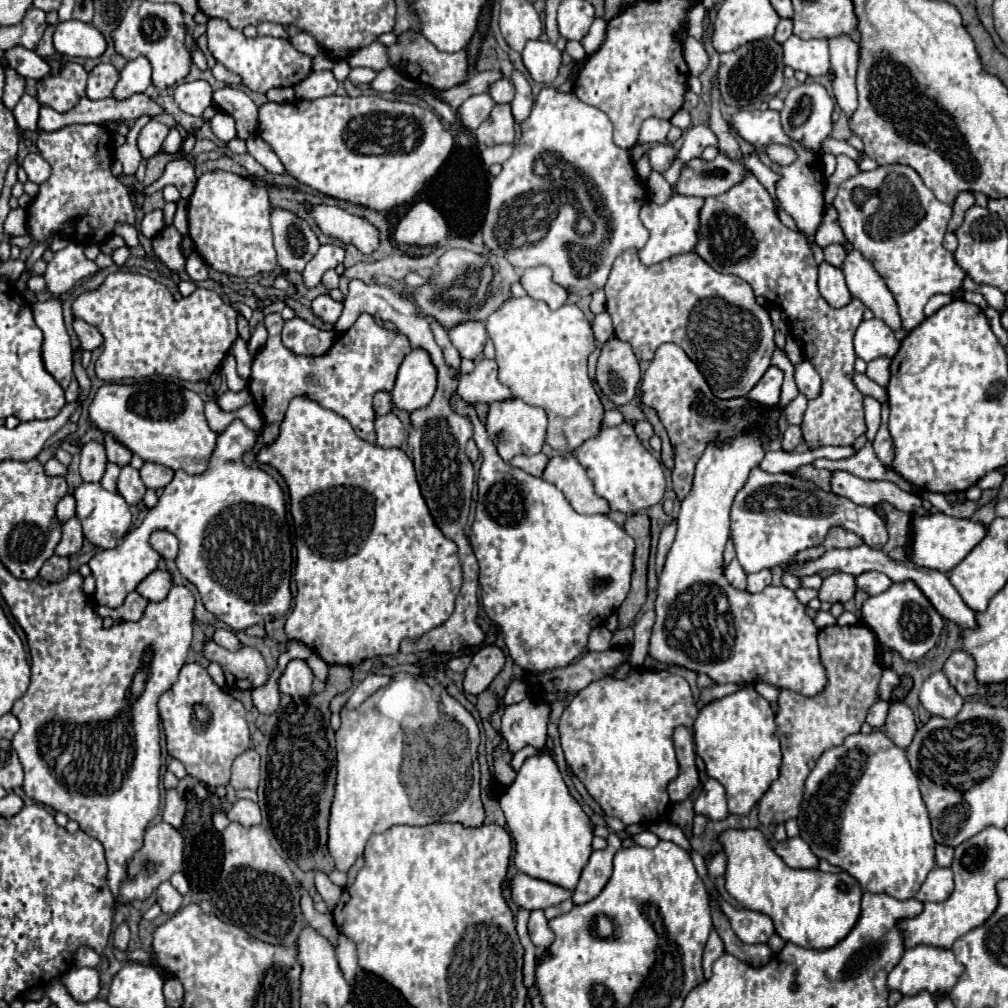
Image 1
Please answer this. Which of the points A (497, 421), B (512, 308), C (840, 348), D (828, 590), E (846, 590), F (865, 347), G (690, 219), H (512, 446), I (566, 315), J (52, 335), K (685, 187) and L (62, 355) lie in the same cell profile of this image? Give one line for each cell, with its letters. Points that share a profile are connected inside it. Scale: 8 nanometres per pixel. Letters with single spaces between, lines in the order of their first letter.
A H
B I
C
D E
F
G
J L
K

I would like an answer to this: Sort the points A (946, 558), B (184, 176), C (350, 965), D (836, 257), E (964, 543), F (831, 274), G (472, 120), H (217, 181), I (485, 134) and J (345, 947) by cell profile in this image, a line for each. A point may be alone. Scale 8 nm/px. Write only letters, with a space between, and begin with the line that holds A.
A E
B
C J
D
F
G
H
I

